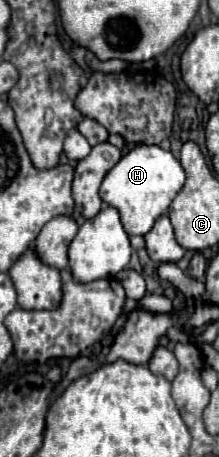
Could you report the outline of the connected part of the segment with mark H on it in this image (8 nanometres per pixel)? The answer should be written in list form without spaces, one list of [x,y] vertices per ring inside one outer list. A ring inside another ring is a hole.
[[[137,145],[105,175],[99,195],[107,205],[119,211],[127,235],[145,235],[155,219],[167,213],[183,183],[185,171],[171,151],[165,151],[159,145]]]

